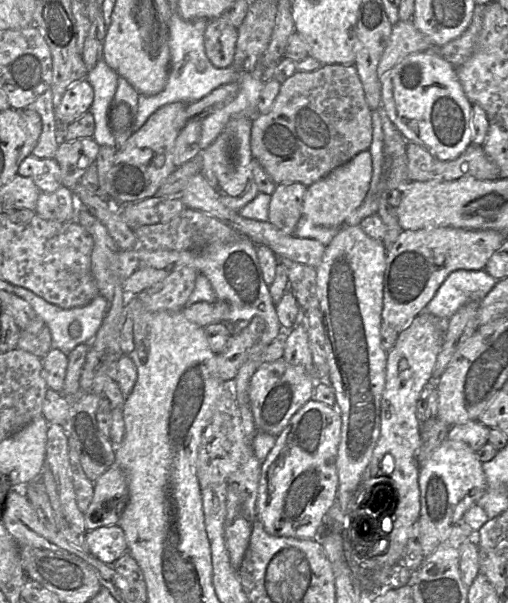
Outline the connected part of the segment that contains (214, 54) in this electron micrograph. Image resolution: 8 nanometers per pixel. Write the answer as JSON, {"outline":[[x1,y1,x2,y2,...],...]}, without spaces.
{"outline":[[223,17,208,20,204,33,205,52,216,68,233,65,238,29,228,24]]}

